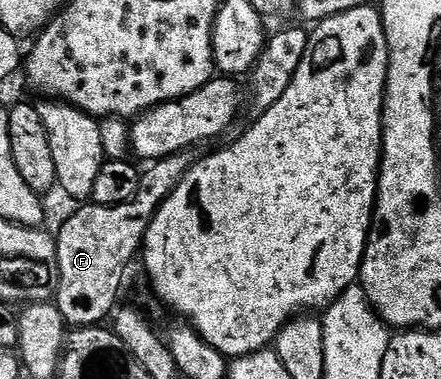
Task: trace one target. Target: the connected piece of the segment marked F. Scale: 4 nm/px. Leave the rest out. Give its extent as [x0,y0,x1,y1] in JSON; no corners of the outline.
[56,151,195,328]

